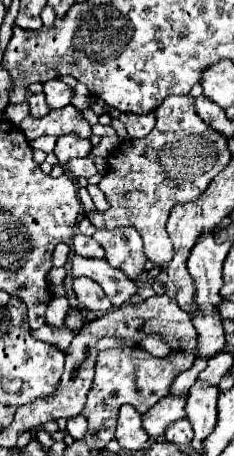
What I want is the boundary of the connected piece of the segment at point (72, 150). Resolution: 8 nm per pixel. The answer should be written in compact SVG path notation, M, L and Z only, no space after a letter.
M66 133L62 137L58 137L54 155L58 157L60 165L66 165L70 157L86 157L92 149L90 139L84 137L74 137L74 133Z

